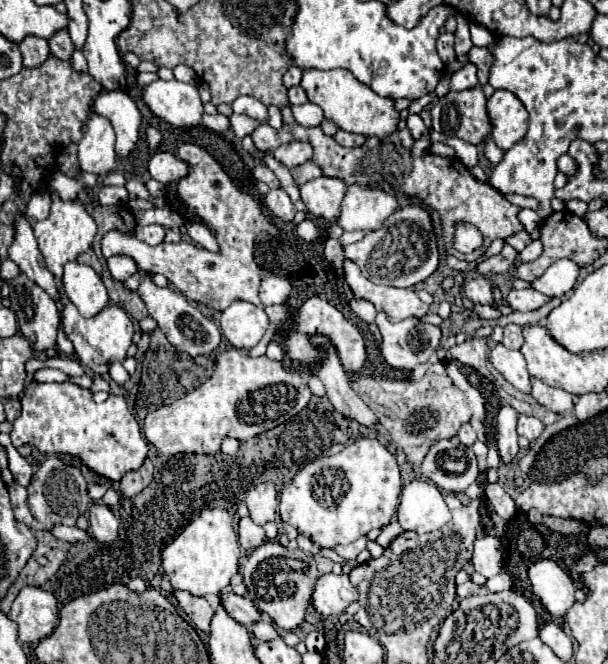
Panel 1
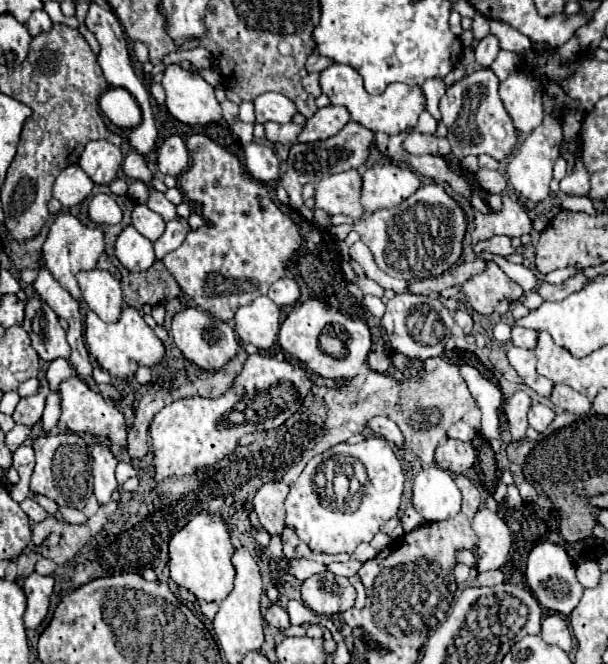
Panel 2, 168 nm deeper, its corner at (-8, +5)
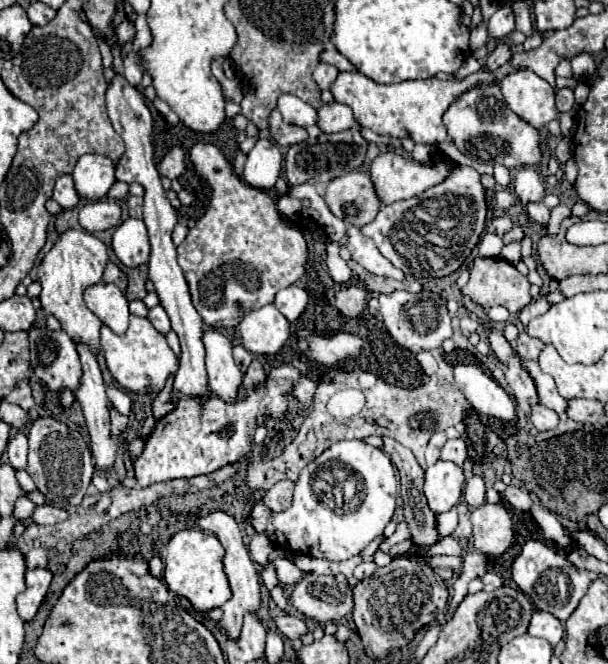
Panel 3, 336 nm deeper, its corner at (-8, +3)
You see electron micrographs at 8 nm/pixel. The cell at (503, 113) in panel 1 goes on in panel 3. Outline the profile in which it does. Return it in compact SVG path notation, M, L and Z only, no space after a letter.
M520 69L516 73L510 73L508 77L504 77L500 81L500 89L506 97L506 103L508 107L518 115L522 117L524 121L528 121L530 125L534 125L536 129L540 129L542 125L548 125L552 119L558 119L560 121L561 133L564 137L572 138L572 127L576 120L576 110L571 109L569 112L560 113L556 109L556 103L554 103L554 97L556 97L556 89L544 81L542 77L538 77L536 73L528 71L528 69Z

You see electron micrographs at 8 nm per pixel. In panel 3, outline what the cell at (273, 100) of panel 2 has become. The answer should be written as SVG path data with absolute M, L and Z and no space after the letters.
M282 95L278 99L278 109L280 109L284 121L292 123L292 125L310 127L310 125L316 125L316 121L318 121L316 109L312 109L308 103L304 103L292 95Z

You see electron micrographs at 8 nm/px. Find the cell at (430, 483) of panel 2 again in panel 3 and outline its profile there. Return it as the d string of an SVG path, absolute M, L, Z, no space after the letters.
M438 461L426 469L424 495L434 513L446 513L460 501L464 471L452 461Z

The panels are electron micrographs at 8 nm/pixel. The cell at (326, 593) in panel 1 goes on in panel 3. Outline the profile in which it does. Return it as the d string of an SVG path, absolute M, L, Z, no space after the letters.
M304 575L304 579L294 585L290 601L304 617L320 623L336 623L354 607L350 587L326 575Z

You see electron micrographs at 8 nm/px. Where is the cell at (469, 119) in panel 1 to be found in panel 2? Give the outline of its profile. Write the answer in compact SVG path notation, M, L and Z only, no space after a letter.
M478 69L472 75L448 87L440 99L442 121L448 127L448 141L454 155L490 155L496 161L506 159L516 145L516 129L498 97L498 77L492 69Z

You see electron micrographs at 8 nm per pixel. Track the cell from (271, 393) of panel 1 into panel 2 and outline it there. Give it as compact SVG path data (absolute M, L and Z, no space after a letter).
M254 353L246 359L234 385L216 399L186 397L164 407L150 423L150 439L156 463L156 481L168 475L188 475L206 469L230 455L238 439L246 433L280 427L304 403L312 389L306 371L300 365L278 361Z

